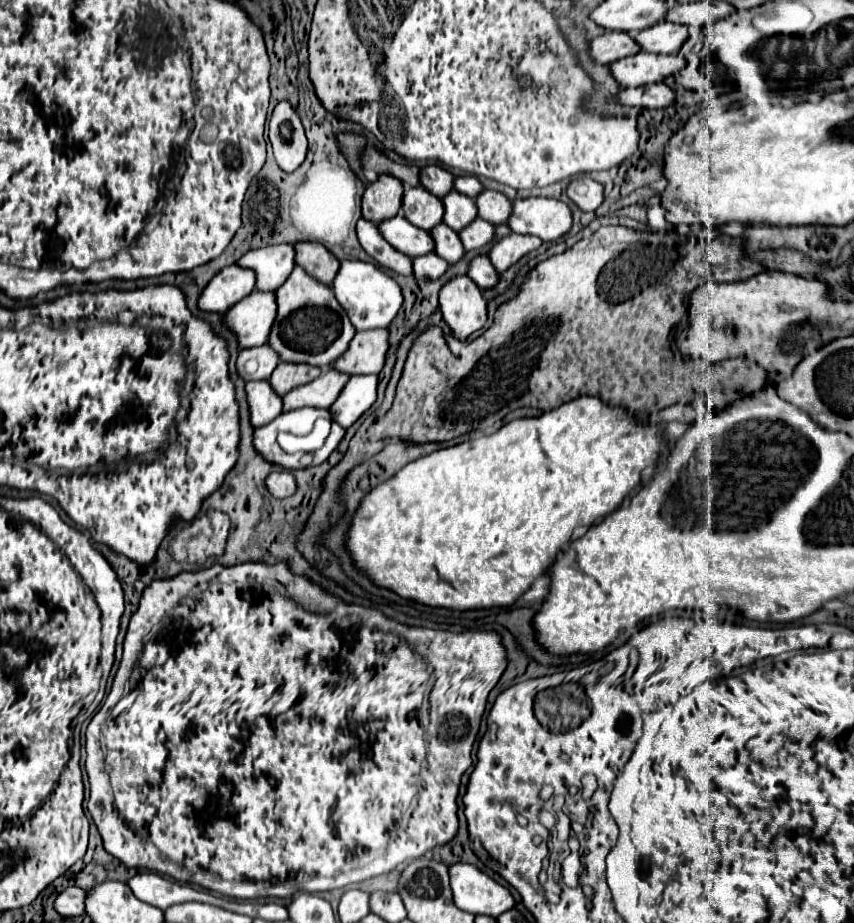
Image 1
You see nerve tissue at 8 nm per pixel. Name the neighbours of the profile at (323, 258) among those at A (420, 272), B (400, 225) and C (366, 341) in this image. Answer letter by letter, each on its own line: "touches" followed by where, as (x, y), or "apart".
A: apart
B: apart
C: apart

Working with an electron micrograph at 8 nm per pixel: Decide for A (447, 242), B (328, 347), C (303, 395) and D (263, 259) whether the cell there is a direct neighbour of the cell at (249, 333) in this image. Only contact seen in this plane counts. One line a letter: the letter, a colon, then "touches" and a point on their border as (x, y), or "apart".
A: apart
B: touches (274, 317)
C: apart
D: touches (263, 291)

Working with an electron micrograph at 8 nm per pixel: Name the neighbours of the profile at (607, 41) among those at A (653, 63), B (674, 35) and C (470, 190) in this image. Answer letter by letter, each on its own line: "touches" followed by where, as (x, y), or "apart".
A: touches (624, 57)
B: touches (635, 43)
C: apart

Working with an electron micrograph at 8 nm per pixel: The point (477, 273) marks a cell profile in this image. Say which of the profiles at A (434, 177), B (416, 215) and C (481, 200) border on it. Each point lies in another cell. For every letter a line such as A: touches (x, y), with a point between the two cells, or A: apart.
A: apart
B: apart
C: apart

